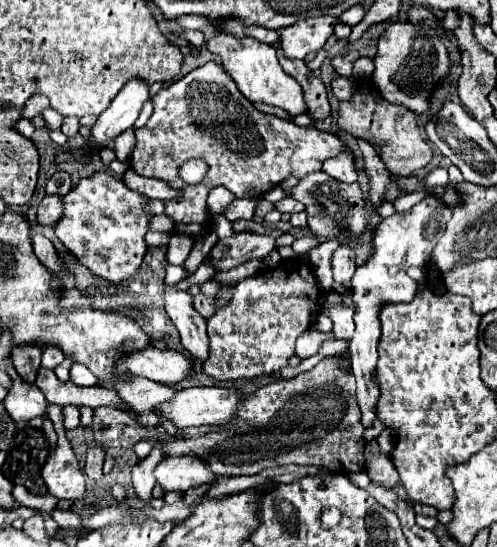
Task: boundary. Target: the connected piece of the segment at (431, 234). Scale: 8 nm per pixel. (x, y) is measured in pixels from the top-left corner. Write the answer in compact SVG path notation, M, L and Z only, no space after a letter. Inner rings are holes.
M423 198L419 204L411 206L409 212L405 214L393 214L385 218L377 230L375 230L375 252L373 256L357 268L355 276L351 278L353 284L353 302L355 302L355 334L349 342L349 352L351 352L351 370L357 378L357 402L363 412L363 426L369 428L373 418L375 418L375 404L377 398L381 396L379 384L373 380L373 372L377 366L377 344L381 336L381 320L379 312L385 304L397 304L397 302L411 302L417 292L417 282L407 276L409 266L423 266L429 256L433 246L439 242L441 234L445 232L445 224L451 218L453 210L447 206L441 206L437 198Z

